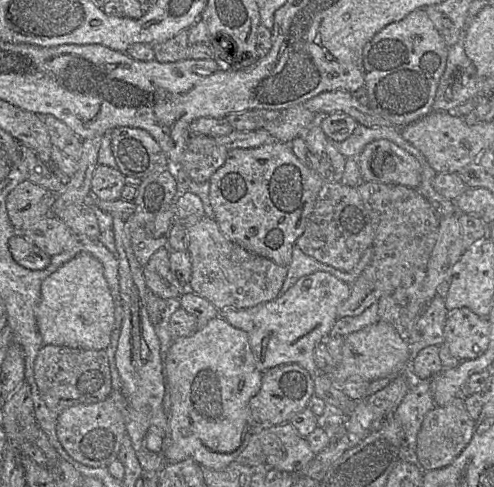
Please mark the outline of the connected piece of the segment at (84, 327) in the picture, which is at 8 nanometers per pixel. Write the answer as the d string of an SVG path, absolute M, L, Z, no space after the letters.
M79 253L49 275L41 284L35 319L43 345L84 350L105 350L114 325L114 303L102 264L89 253Z

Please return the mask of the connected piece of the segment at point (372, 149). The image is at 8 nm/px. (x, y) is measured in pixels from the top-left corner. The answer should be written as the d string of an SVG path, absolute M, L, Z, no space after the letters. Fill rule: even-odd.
M389 140L370 142L356 161L364 182L403 185L411 189L416 189L420 184L420 163Z

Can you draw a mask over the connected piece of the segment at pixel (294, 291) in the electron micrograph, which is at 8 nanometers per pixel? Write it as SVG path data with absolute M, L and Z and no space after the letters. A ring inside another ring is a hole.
M317 271L301 277L285 293L274 300L246 309L227 309L220 311L219 315L234 328L247 333L255 364L260 372L263 373L279 365L295 363L307 370L313 378L316 374L324 374L315 364L314 350L321 341L328 338L337 320L337 309L343 301L349 298L350 294L351 285L328 272Z

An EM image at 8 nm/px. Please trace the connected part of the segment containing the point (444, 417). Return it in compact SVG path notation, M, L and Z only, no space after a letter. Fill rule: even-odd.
M457 396L446 406L434 407L425 416L417 437L418 465L422 470L436 470L449 465L469 444L475 427L465 406L464 397Z

